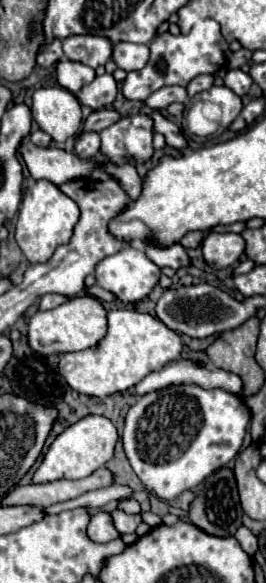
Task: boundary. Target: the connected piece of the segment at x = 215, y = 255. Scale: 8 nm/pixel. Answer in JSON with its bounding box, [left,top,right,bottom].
[202,231,244,269]

